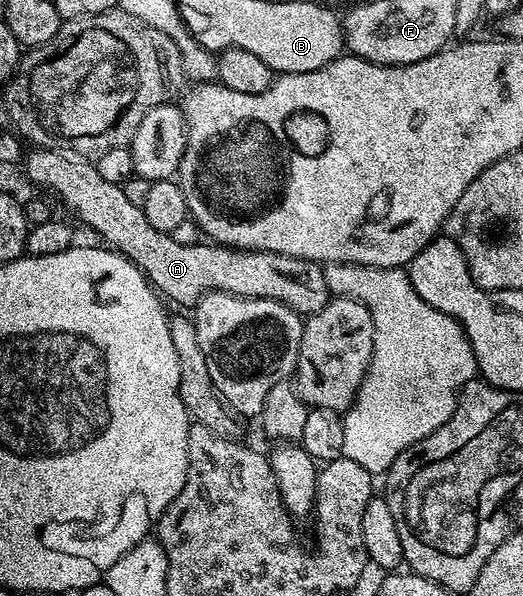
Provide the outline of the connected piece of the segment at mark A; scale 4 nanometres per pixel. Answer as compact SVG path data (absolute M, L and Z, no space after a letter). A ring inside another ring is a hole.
M36 148L29 156L27 153L23 157L23 168L30 183L53 192L86 227L93 228L104 239L101 241L107 247L137 264L161 297L169 296L176 304L192 306L204 293L215 291L229 292L235 296L264 296L267 300L282 302L301 314L311 314L322 310L322 306L326 306L329 302L330 293L326 286L324 269L316 261L303 260L297 256L283 256L277 252L246 252L211 242L199 242L194 245L174 242L174 238L169 236L169 233L154 230L154 226L146 222L143 207L131 203L123 194L121 185L106 182L106 178L98 174L95 163L73 158L62 152L54 152L51 148Z

